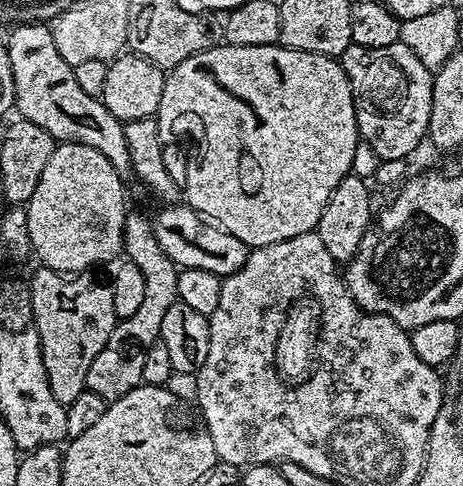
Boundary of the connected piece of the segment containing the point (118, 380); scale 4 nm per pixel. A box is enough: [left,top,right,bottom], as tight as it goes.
[87,213,181,404]

